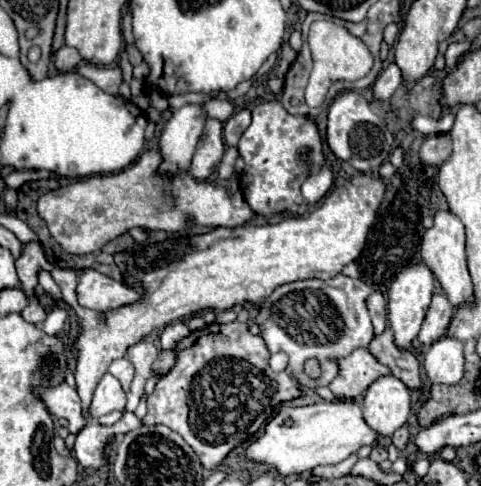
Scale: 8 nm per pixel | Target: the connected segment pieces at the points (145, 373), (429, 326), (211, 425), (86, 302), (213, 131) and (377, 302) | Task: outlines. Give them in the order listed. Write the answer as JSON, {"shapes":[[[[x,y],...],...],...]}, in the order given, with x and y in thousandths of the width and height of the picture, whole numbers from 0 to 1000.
{"shapes":[[[[293,700],[293,704],[277,708],[264,720],[264,737],[277,745],[281,770],[277,790],[272,790],[268,807],[264,807],[260,842],[262,846],[279,848],[291,829],[293,815],[297,815],[306,778],[314,774],[314,749],[331,737],[331,720],[322,716],[318,704]]],[[[904,601],[900,621],[896,621],[896,630],[888,638],[888,650],[879,658],[879,671],[875,671],[875,683],[871,683],[867,700],[879,712],[892,712],[904,700],[913,700],[933,675],[942,642],[946,642],[946,634],[933,626],[929,609],[921,601]]],[[[489,658],[480,667],[435,667],[422,679],[405,679],[368,704],[364,733],[364,753],[326,786],[318,811],[306,819],[306,852],[297,872],[343,872],[364,885],[414,938],[426,967],[447,967],[472,934],[480,934],[509,905],[526,901],[526,893],[563,864],[563,852],[576,848],[580,831],[630,815],[626,794],[605,770],[568,765],[559,757],[559,720],[551,700],[538,687],[522,687],[514,663]]],[[[173,556],[160,584],[160,621],[189,638],[235,638],[260,626],[277,626],[293,605],[277,601],[260,584],[206,564],[202,556]]],[[[435,243],[422,267],[422,284],[405,309],[397,329],[397,358],[410,370],[430,370],[455,342],[468,313],[464,296],[464,255],[455,247]]],[[[775,601],[775,605],[763,613],[763,634],[767,634],[771,654],[775,654],[780,691],[796,687],[800,663],[805,663],[805,621],[800,621],[796,605],[792,605],[792,601]]]]}

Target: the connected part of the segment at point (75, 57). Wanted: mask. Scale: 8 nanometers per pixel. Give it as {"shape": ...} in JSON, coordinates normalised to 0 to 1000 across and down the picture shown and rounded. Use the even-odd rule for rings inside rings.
{"shape":[[[143,95],[123,99],[119,111],[114,111],[114,136],[119,136],[123,148],[148,148],[148,144],[156,144],[156,136],[164,136],[168,123],[173,119],[164,115],[164,107],[156,99],[143,99]]]}

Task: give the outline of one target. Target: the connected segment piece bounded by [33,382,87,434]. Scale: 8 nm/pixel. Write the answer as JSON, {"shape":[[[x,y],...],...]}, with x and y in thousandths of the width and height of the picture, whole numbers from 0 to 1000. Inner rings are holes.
{"shape":[[[127,786],[110,798],[77,794],[69,798],[69,815],[77,815],[77,823],[85,823],[110,856],[135,860],[143,868],[148,893],[164,889],[181,872],[181,856],[168,848],[168,823],[156,798],[148,798],[139,786]]]}

